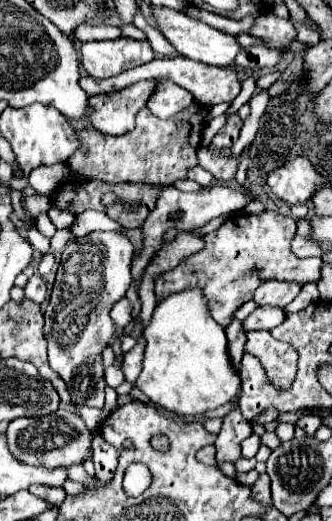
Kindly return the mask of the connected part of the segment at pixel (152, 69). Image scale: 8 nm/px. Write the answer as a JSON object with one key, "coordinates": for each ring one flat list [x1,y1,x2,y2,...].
{"coordinates":[[180,55,174,57,174,59,154,59,154,61,146,63,146,65,130,69,128,73,122,73,120,77,114,77,114,79,96,81,96,79,92,79,88,75,82,75,80,85,88,95,102,95,102,93,116,93,116,91,126,89,128,85,138,83,142,79,160,79,160,77,172,79,176,85,188,89,202,107,212,107,212,105,218,105,218,103,230,103,240,93,240,81,238,81,236,71,232,67,226,67,226,69,212,67,212,65,204,65,204,63,198,63,198,61,192,61,188,57,180,57]]}

